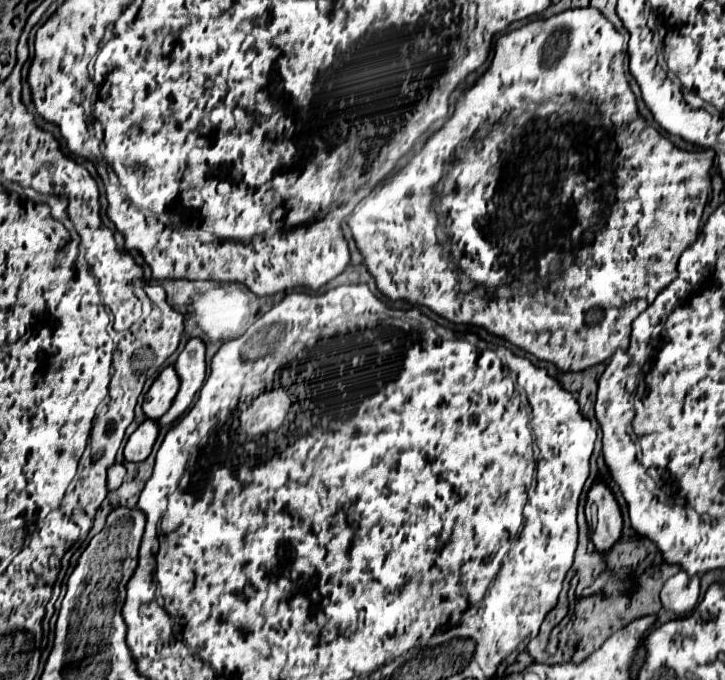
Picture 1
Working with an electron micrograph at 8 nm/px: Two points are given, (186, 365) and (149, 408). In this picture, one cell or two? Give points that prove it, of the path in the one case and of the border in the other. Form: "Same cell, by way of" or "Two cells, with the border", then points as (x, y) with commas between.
Two cells, with the border (159, 421), (161, 416), (171, 408), (171, 404), (175, 401), (176, 393), (179, 393), (180, 378), (174, 365)

